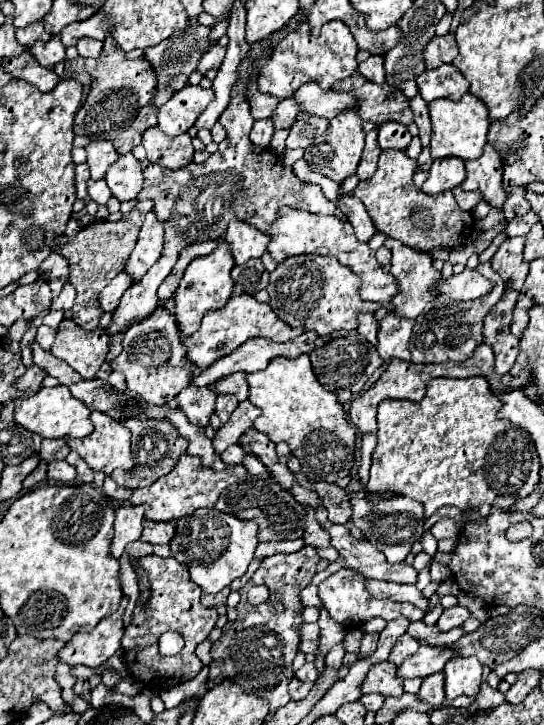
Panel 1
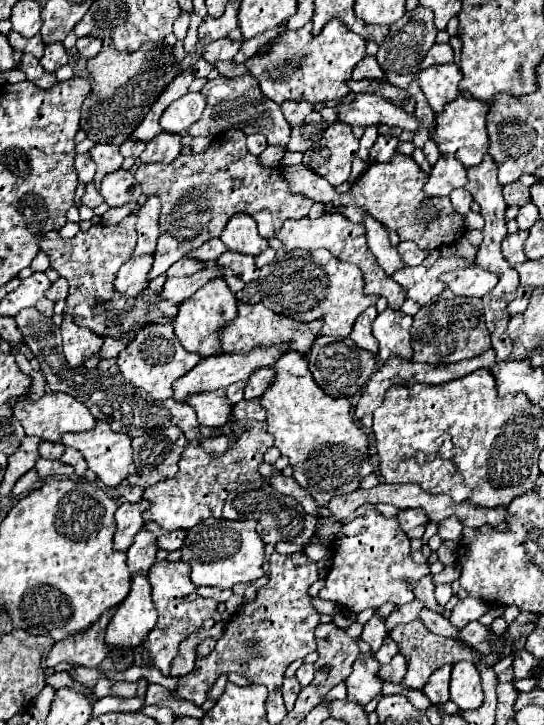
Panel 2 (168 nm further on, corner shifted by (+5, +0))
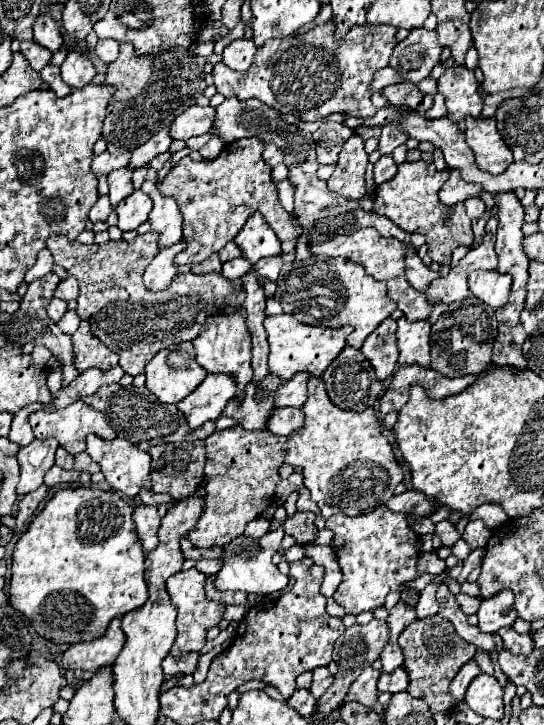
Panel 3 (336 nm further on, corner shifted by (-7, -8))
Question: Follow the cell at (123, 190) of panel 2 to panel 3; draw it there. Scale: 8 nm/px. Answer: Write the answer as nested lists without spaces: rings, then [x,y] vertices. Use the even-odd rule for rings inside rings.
[[[134,190],[128,198],[124,198],[118,206],[116,206],[116,214],[118,214],[118,228],[122,232],[130,232],[136,230],[140,224],[144,224],[148,220],[148,214],[152,210],[152,200],[148,194],[144,194],[142,190]]]

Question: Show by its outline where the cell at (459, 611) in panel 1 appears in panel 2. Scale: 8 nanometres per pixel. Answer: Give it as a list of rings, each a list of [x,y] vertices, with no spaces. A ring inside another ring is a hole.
[[[468,596],[468,598],[460,600],[454,606],[454,610],[452,610],[452,614],[450,614],[448,620],[450,620],[452,626],[462,628],[464,624],[468,624],[472,620],[478,620],[486,612],[488,612],[488,604],[484,604],[484,600],[476,600],[476,598],[470,598]]]

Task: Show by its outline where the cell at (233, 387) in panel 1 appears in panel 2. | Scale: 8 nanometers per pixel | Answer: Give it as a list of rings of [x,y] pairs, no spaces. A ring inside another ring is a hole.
[[[272,366],[268,368],[260,368],[254,370],[250,374],[250,378],[246,380],[246,388],[244,388],[244,398],[252,400],[252,398],[260,398],[264,388],[268,388],[268,384],[272,382]]]

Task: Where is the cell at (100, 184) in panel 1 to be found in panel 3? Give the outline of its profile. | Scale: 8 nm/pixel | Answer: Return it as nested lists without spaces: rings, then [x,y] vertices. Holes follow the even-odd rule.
[[[100,196],[100,200],[96,202],[96,206],[90,212],[90,220],[92,222],[106,222],[110,212],[112,212],[112,206],[108,202],[108,196]]]

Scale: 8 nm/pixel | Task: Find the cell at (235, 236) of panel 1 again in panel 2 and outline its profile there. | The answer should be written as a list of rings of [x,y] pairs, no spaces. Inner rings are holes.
[[[236,214],[226,224],[220,240],[226,244],[228,250],[258,256],[262,250],[268,248],[268,242],[258,234],[256,222],[248,214]]]

